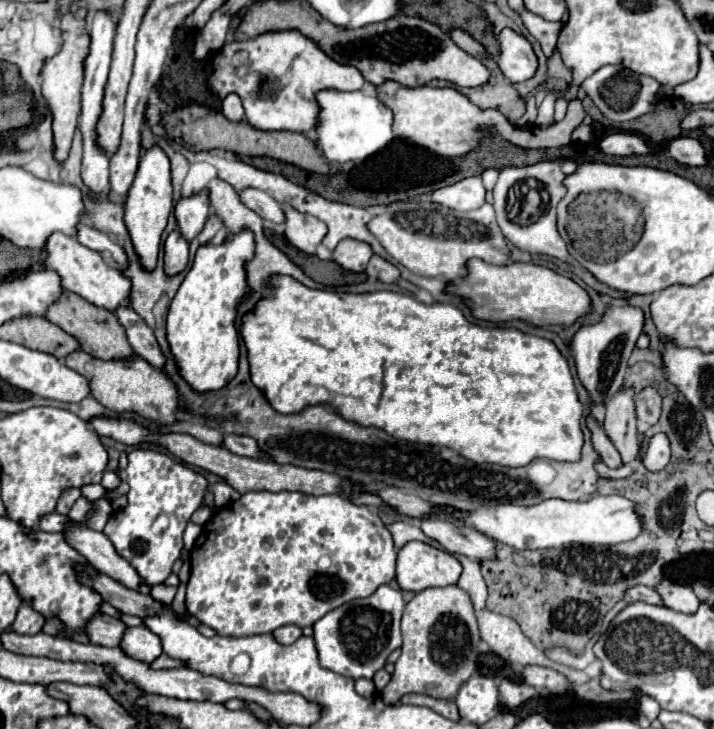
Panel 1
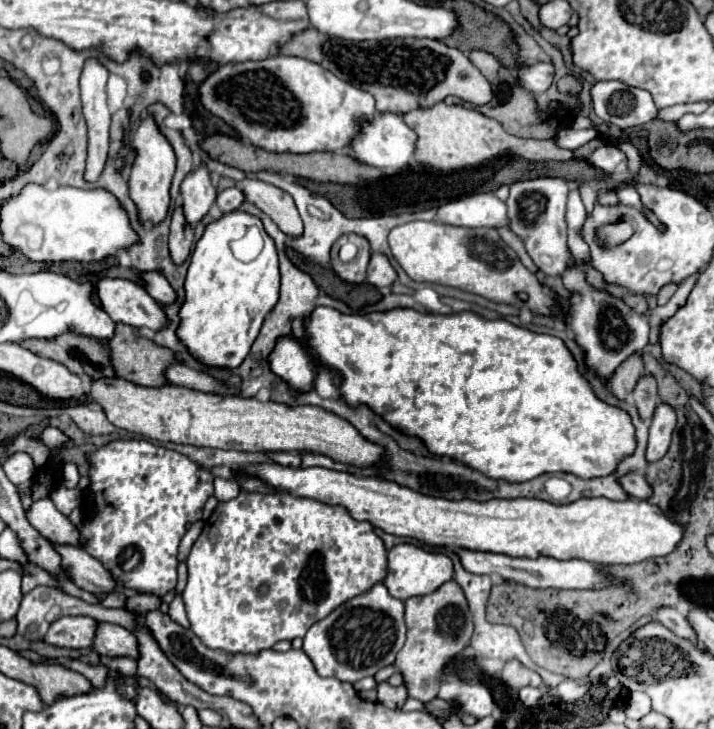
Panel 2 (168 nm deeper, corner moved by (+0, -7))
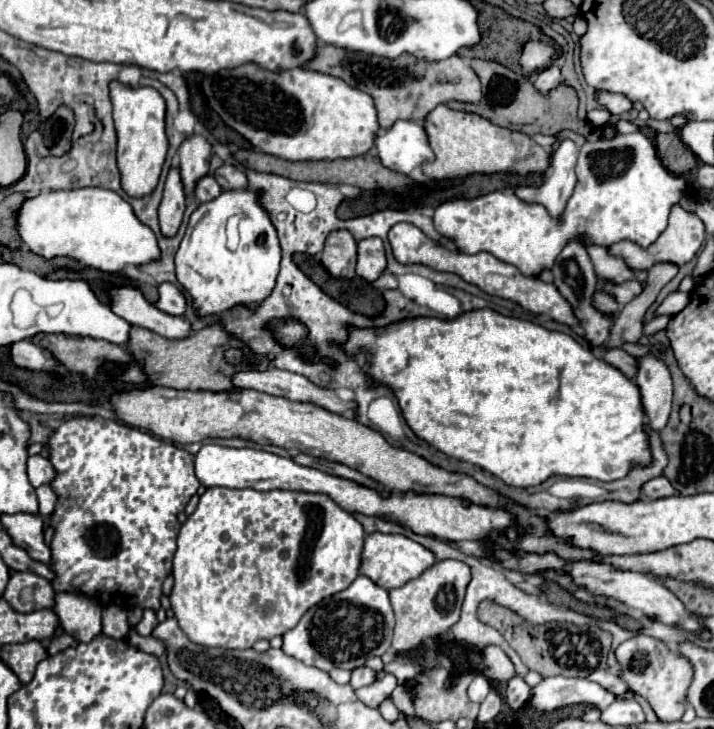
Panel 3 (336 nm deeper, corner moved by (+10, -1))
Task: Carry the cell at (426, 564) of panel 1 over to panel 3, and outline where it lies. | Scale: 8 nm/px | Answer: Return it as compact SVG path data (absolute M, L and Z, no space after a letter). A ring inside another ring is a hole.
M370 533L364 539L362 549L362 561L360 561L360 573L372 579L382 589L390 591L396 587L402 587L406 581L416 579L422 575L428 567L436 563L436 557L432 551L422 547L420 543L404 537L404 535L386 535L386 533Z

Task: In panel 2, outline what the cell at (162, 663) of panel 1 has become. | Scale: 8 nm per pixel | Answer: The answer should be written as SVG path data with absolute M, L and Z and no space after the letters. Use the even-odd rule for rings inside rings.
M100 656L101 662L107 665L111 670L117 670L124 676L133 676L137 674L137 663L129 657L111 658Z

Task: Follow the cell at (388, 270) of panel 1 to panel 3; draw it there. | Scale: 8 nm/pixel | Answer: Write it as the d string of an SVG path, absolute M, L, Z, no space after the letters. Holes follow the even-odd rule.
M378 237L358 241L358 267L356 273L366 281L376 281L386 269L384 243Z

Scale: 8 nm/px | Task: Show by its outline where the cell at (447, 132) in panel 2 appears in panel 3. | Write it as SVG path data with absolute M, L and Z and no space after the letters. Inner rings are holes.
M438 105L426 117L426 133L436 159L422 165L428 179L456 179L474 173L494 175L494 173L544 173L550 165L550 155L538 143L534 143L526 133L510 131L490 123L488 119L472 113L452 111L446 105Z

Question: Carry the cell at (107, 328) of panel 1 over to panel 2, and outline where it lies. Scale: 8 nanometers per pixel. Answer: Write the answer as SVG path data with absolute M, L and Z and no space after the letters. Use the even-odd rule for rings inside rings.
M116 323L116 327L118 327L118 331L114 331L114 339L106 341L106 345L110 347L110 361L112 361L116 375L132 381L136 385L144 385L144 387L158 387L158 385L166 383L164 369L174 361L172 351L166 347L154 345L150 339L142 337L136 327L130 327L124 323Z

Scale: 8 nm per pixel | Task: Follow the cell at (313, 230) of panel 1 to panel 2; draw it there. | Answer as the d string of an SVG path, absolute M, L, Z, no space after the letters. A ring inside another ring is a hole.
M244 179L242 189L246 195L246 201L254 203L258 209L262 209L270 219L280 227L280 231L292 239L302 235L302 219L298 215L298 209L294 205L294 199L286 195L286 191L268 185L258 179Z

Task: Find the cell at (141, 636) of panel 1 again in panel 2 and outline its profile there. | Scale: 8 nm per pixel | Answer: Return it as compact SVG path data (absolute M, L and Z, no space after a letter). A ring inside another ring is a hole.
M100 623L94 649L106 657L130 657L134 661L140 659L138 639L134 639L134 633L112 623Z

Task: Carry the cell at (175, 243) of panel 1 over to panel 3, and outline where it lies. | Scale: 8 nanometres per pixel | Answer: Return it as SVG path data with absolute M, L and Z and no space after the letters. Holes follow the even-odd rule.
M172 167L168 177L166 177L166 185L164 185L164 197L158 209L158 219L160 219L160 229L166 237L176 235L180 223L182 223L182 215L186 209L186 193L184 193L184 185L182 185L182 177L178 167Z

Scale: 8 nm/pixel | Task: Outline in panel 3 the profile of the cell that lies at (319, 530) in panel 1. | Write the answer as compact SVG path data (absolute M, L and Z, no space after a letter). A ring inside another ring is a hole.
M210 487L200 497L196 511L182 523L178 533L178 549L174 555L174 589L170 595L174 617L180 629L188 635L192 643L206 647L222 647L222 649L250 649L258 639L272 639L276 635L284 635L288 629L296 627L300 617L318 601L344 591L356 577L360 567L360 553L364 545L364 529L362 525L342 507L338 507L324 493L300 493L300 491L256 491L256 489L226 489L226 487Z

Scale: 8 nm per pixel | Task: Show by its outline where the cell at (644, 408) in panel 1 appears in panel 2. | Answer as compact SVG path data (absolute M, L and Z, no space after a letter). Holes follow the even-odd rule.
M652 375L642 377L636 385L636 389L632 391L632 397L634 397L640 419L644 419L644 421L652 419L654 407L658 407L658 401L660 401L658 391L656 391L656 379Z

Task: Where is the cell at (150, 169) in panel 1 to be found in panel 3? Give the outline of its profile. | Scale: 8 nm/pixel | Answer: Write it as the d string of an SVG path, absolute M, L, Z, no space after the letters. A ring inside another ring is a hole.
M120 81L110 83L110 101L114 107L114 125L118 133L118 169L122 173L122 189L130 197L146 197L158 185L162 163L168 151L168 137L164 131L166 129L166 101L152 87L130 87Z

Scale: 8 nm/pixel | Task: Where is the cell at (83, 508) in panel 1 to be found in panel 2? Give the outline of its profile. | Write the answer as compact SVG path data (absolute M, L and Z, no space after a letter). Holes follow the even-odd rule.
M56 487L52 493L50 493L50 499L54 501L56 509L64 515L70 515L70 511L80 503L82 499L82 493L78 489L66 489L66 487Z

